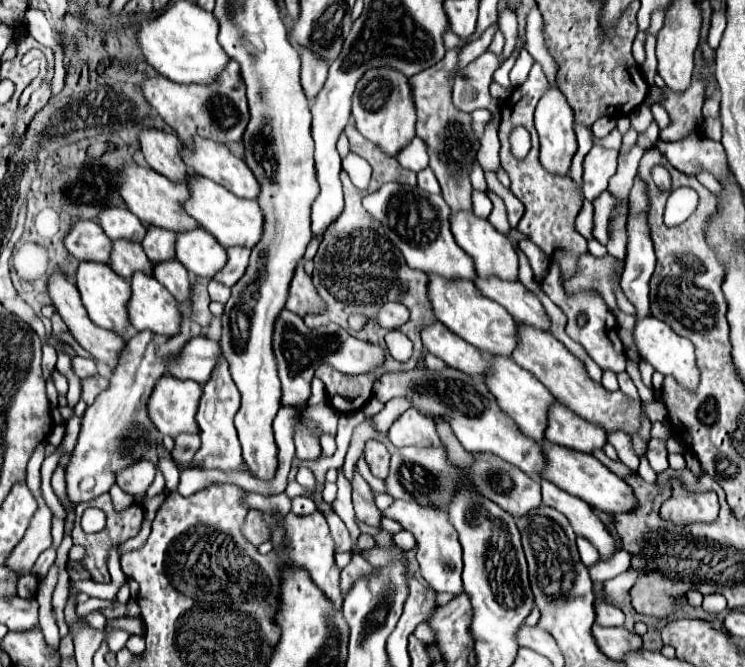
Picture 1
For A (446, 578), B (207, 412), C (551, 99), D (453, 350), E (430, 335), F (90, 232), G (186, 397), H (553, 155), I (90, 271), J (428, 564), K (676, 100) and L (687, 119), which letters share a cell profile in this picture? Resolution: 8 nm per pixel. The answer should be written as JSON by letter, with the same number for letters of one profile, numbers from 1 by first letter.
{"A":1,"B":2,"C":3,"D":4,"E":4,"F":5,"G":6,"H":3,"I":7,"J":1,"K":8,"L":8}

